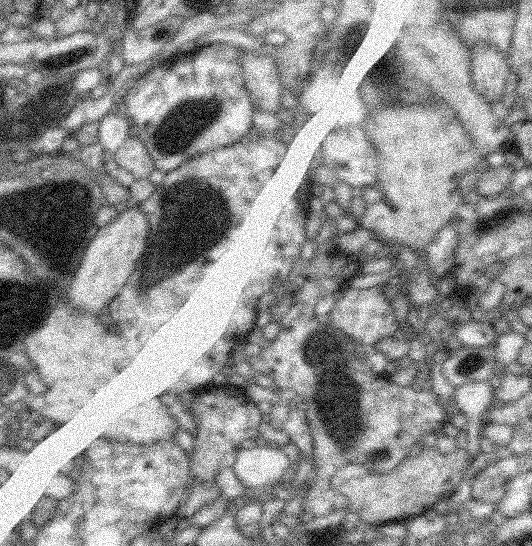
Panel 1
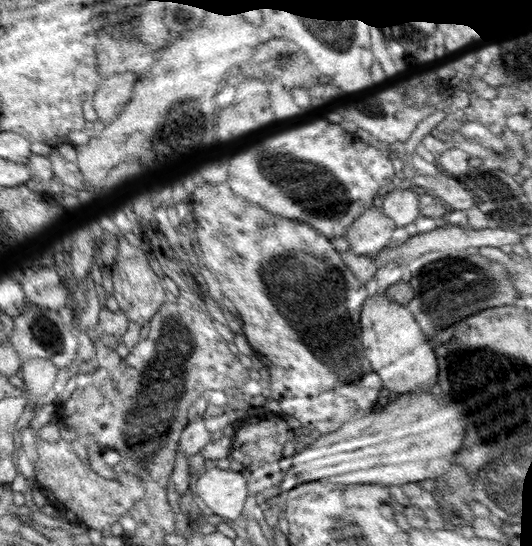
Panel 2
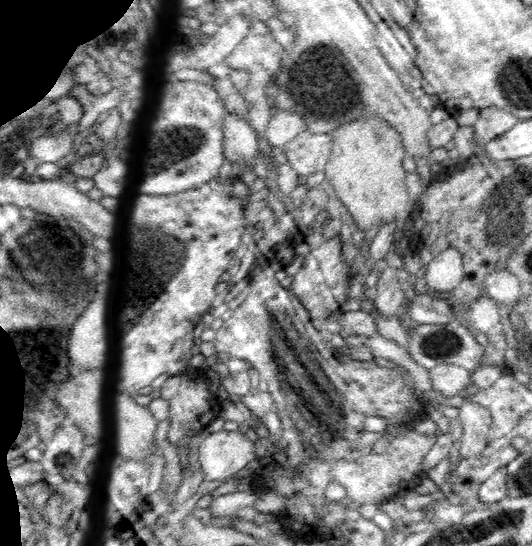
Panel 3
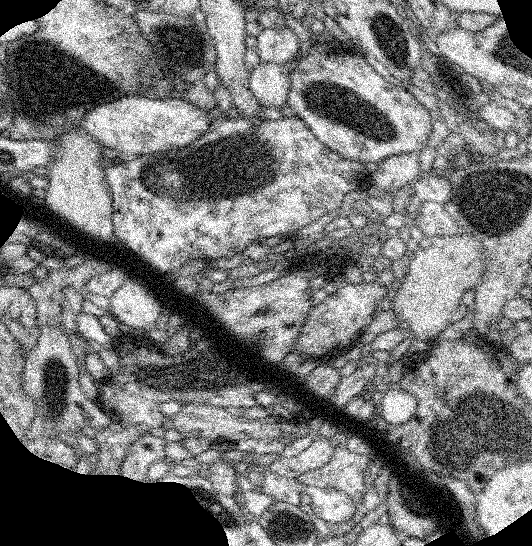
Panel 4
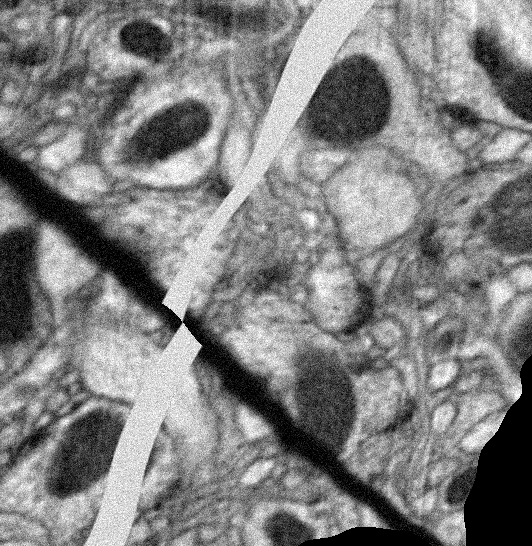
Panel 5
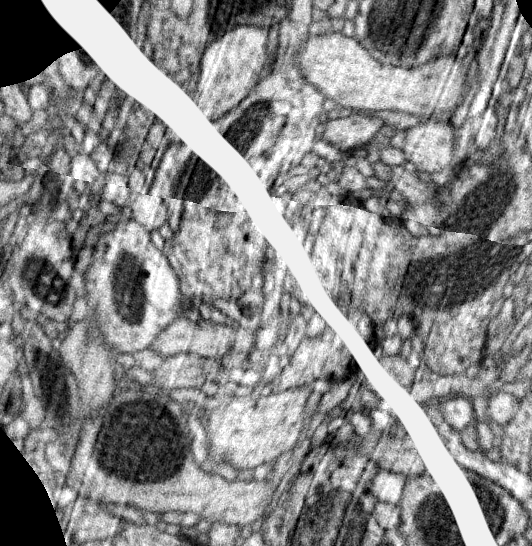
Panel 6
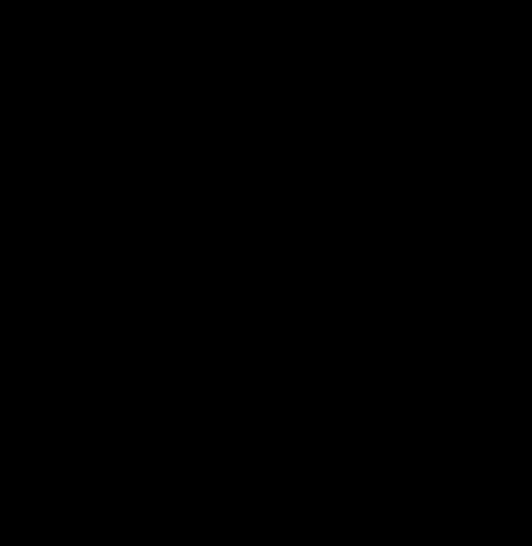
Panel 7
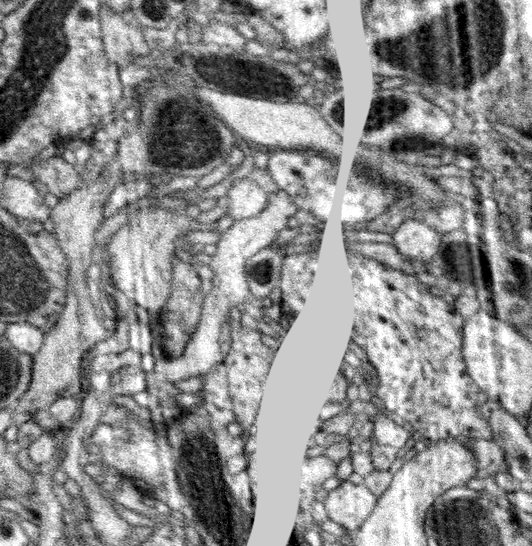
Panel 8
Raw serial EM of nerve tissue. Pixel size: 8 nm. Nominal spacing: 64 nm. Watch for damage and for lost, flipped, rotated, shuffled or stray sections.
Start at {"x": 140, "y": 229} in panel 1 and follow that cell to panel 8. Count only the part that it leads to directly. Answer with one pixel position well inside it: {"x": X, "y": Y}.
{"x": 501, "y": 363}

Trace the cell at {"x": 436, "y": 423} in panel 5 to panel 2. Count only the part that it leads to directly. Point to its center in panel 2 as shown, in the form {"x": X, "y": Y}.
{"x": 5, "y": 414}

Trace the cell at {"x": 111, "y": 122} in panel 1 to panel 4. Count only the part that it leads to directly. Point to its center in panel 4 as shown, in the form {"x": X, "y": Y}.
{"x": 281, "y": 46}

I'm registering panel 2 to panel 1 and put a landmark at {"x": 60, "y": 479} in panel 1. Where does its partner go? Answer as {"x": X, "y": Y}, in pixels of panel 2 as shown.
{"x": 419, "y": 534}

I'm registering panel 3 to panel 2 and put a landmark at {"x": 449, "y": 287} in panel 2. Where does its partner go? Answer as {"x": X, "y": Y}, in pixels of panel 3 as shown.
{"x": 50, "y": 256}

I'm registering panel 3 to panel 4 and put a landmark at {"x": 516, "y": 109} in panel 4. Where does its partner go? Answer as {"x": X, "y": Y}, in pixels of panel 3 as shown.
{"x": 240, "y": 6}

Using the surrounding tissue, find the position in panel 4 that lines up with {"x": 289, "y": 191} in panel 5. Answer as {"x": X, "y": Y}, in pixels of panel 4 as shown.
{"x": 403, "y": 216}

